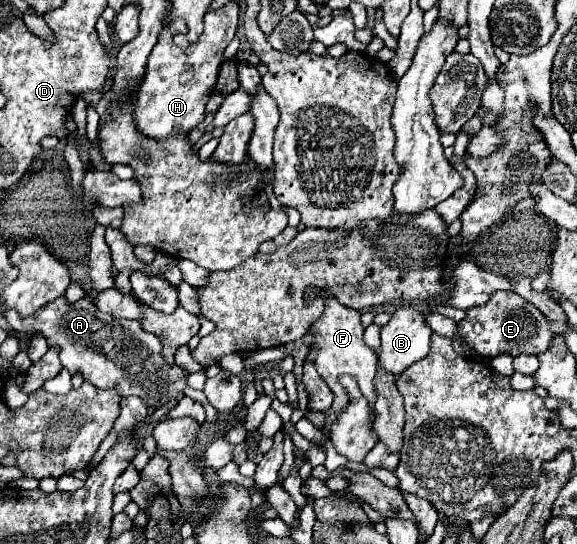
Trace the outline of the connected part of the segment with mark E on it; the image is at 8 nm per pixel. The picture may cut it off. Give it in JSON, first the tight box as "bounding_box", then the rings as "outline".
{"bounding_box":[457,292,553,358],"outline":[[[495,292],[489,300],[489,304],[467,310],[465,320],[457,324],[459,336],[477,350],[479,356],[493,358],[499,354],[539,354],[549,348],[549,342],[553,338],[549,320],[527,300],[523,300],[515,292]]]}

